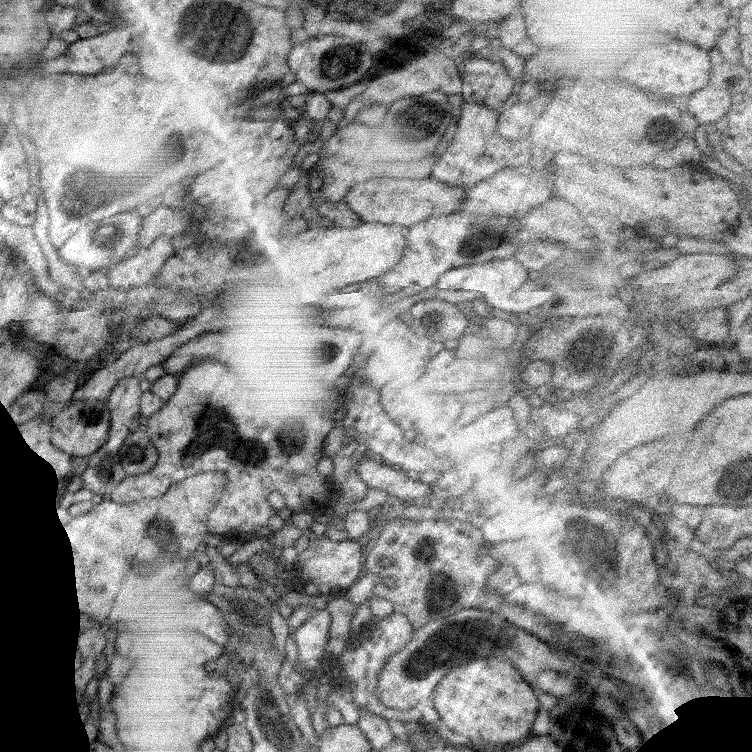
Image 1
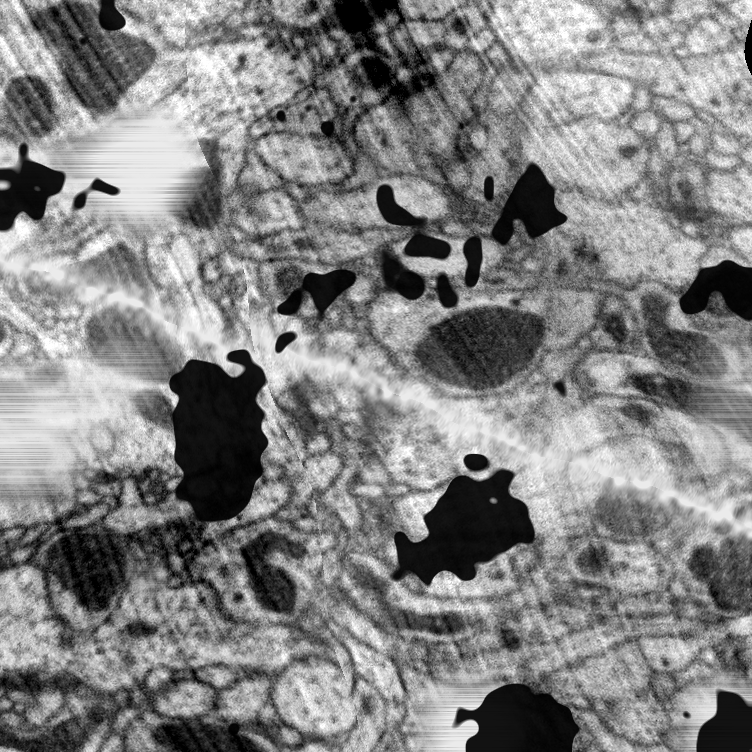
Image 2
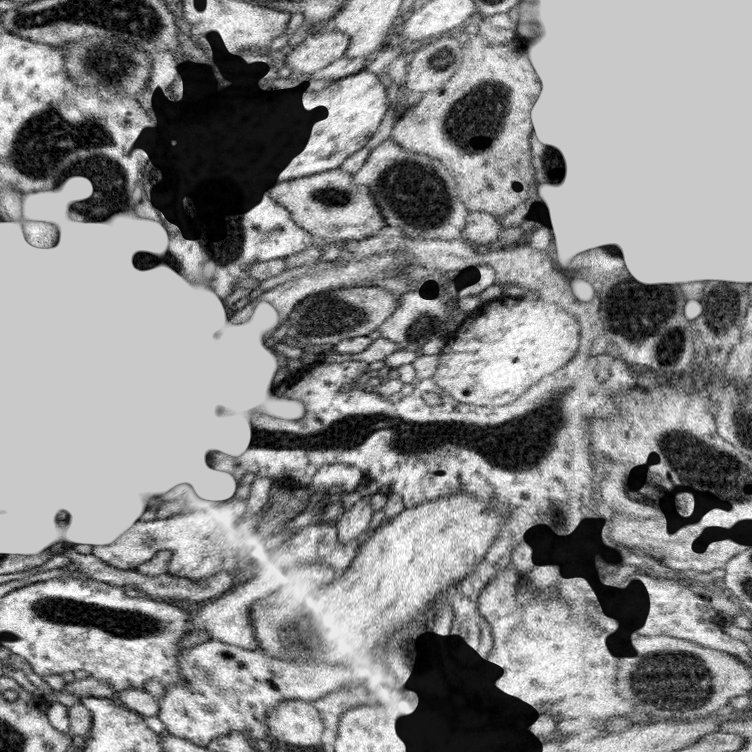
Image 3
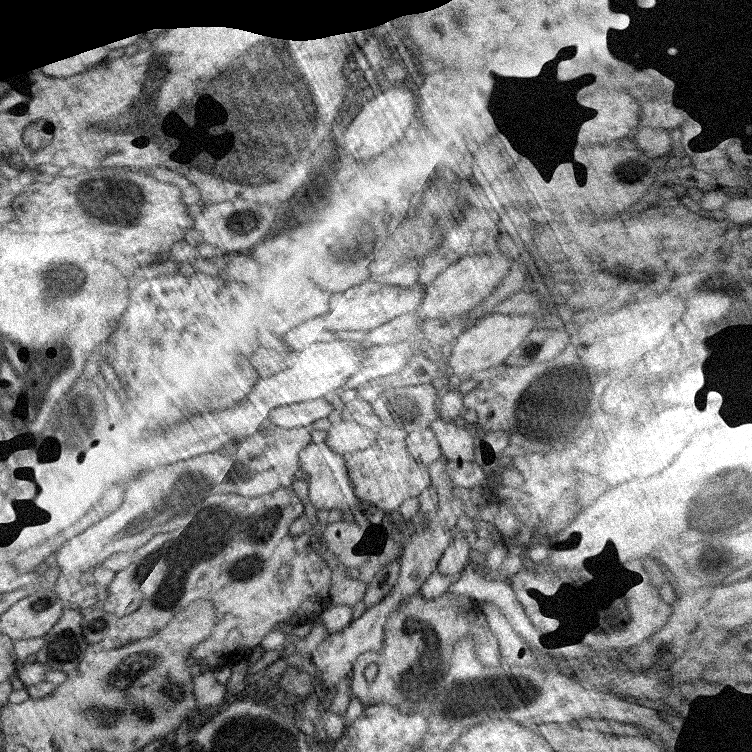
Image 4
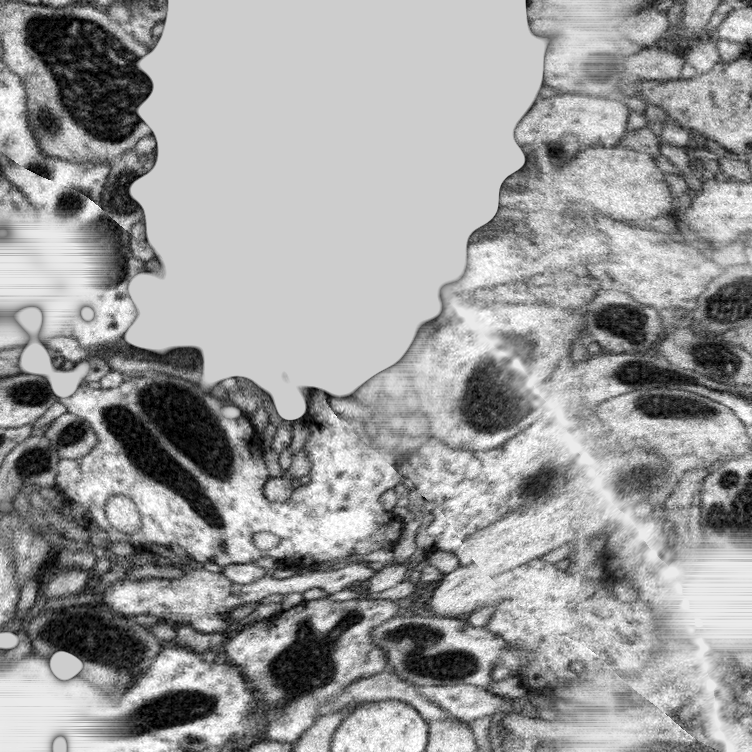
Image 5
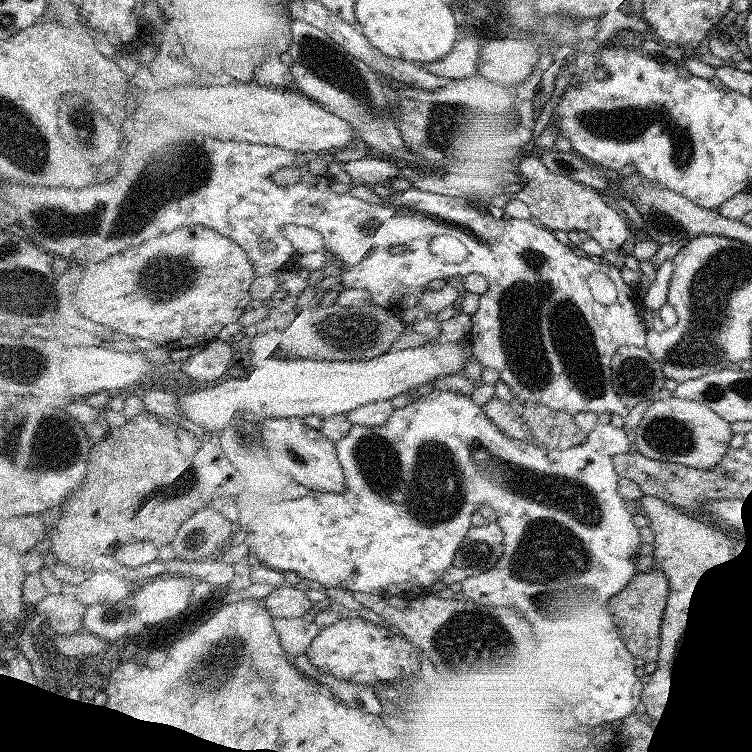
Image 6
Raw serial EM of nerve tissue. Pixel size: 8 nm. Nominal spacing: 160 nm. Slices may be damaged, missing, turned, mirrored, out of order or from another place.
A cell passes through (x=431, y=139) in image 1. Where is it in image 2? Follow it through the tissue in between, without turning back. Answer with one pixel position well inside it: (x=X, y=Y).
(x=362, y=75)

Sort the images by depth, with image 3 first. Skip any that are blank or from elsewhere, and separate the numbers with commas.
3, 6, 5, 2, 4, 1

